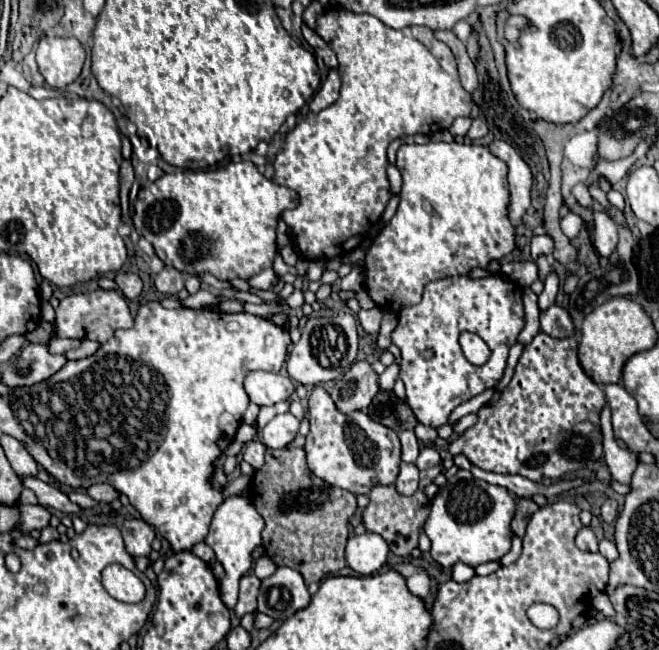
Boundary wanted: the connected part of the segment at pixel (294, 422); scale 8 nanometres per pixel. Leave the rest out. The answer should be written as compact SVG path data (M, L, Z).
M292 413L276 415L264 429L262 429L262 441L268 449L282 449L294 441L298 435L300 421Z

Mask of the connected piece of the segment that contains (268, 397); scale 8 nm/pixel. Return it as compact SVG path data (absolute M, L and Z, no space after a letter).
M252 371L244 381L244 389L250 401L262 407L286 401L294 393L294 383L290 381L290 377L284 377L280 373Z

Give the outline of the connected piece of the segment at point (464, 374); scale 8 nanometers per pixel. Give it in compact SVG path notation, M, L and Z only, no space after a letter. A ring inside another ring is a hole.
M490 275L482 279L448 277L428 283L424 287L422 301L418 305L404 307L398 313L398 327L392 333L392 343L396 343L402 353L400 379L406 385L406 399L416 419L438 429L460 403L494 387L502 379L508 351L516 343L522 327L522 287L514 281ZM462 331L478 333L488 343L492 357L486 365L476 367L466 361L458 343L458 335ZM426 347L434 351L434 357L428 361L420 355Z

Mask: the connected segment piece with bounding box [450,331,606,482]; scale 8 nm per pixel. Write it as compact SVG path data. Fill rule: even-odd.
M538 333L532 343L528 343L518 359L514 377L506 391L500 395L494 407L482 407L478 411L478 423L470 427L464 435L450 443L450 453L458 455L464 453L474 465L484 471L494 473L518 473L531 481L540 482L544 473L540 461L548 461L544 453L558 451L558 477L566 473L574 473L588 463L598 461L604 455L602 449L602 431L598 427L600 409L606 405L604 391L582 371L578 363L578 341L574 337L568 339L554 339L546 333Z

